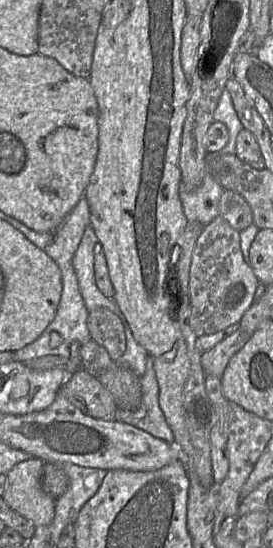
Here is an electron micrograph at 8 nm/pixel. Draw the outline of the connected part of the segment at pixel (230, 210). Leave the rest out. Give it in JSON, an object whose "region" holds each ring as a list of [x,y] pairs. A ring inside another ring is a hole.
{"region":[[[224,189],[219,200],[219,217],[238,232],[254,223],[248,202],[238,193],[228,189]]]}

